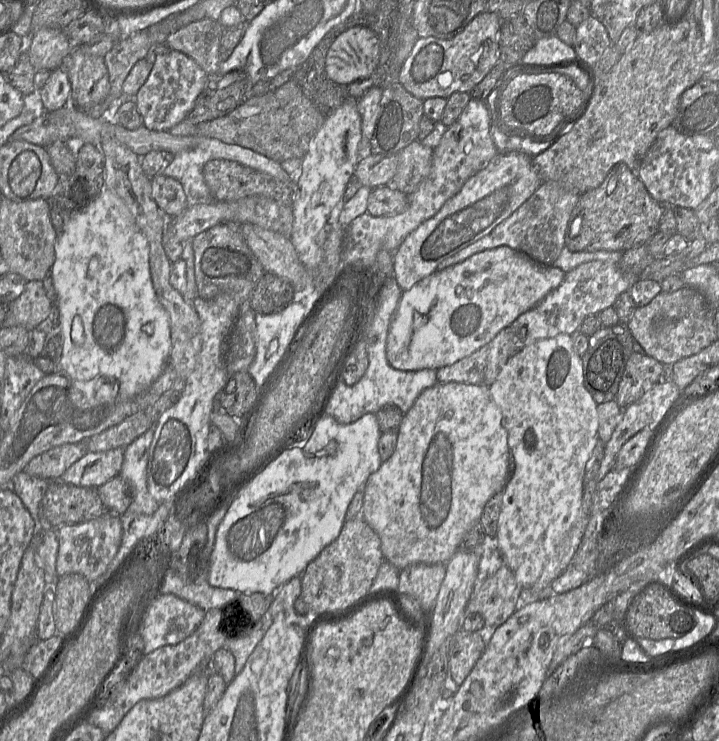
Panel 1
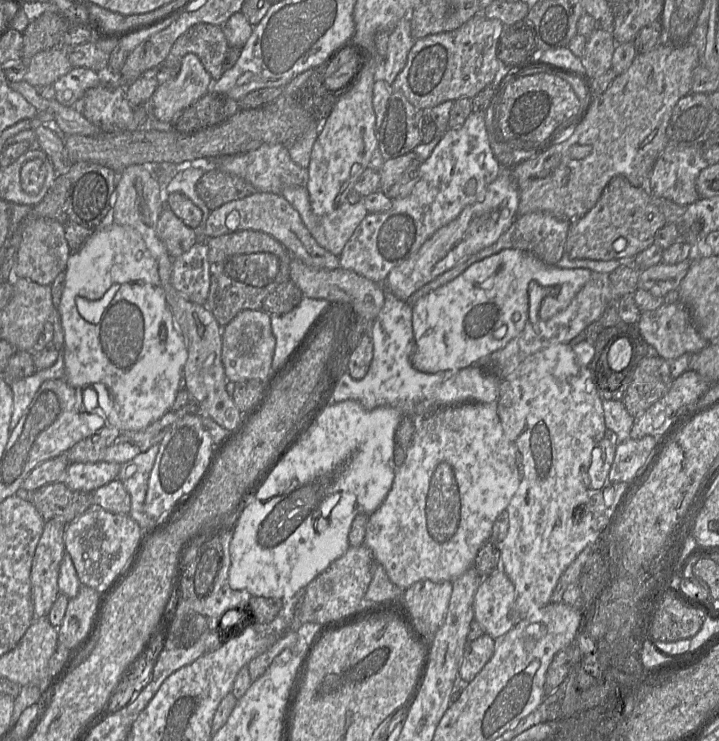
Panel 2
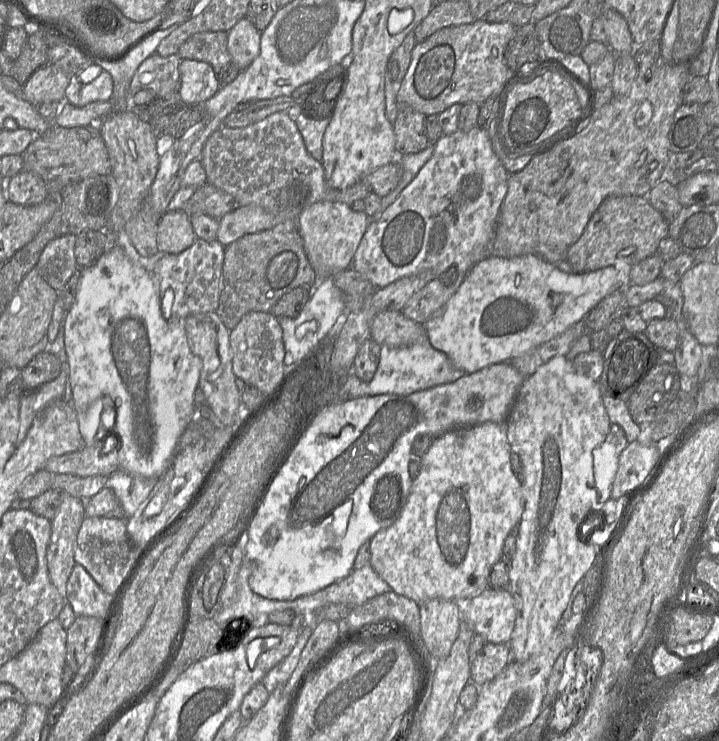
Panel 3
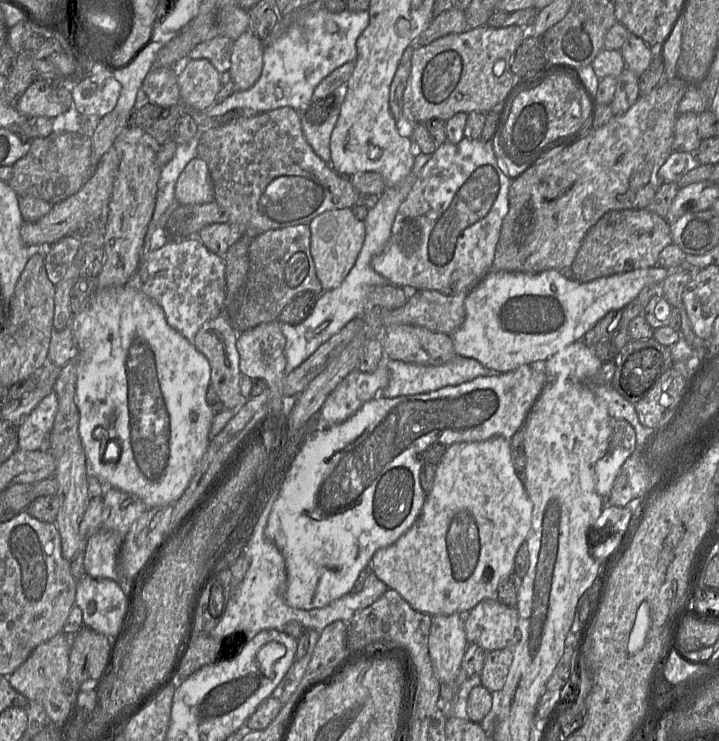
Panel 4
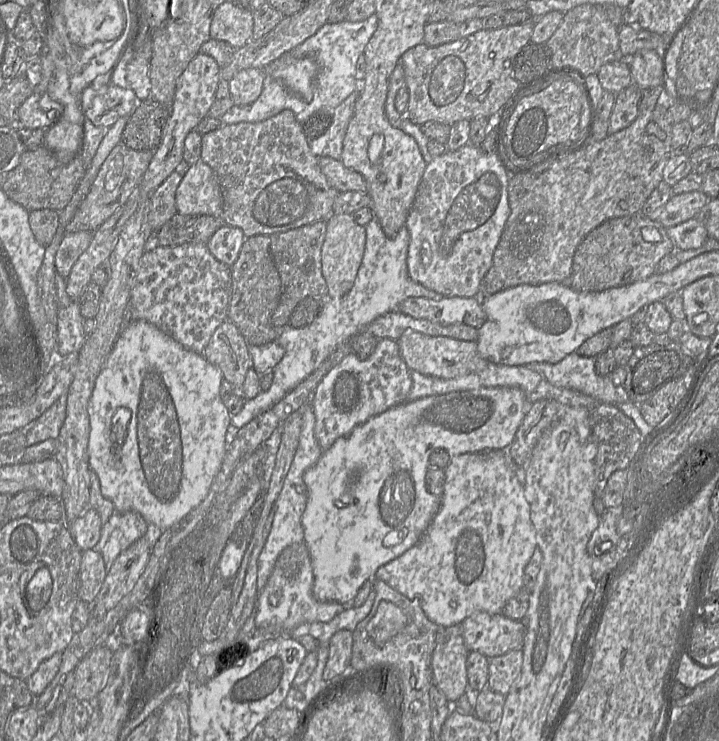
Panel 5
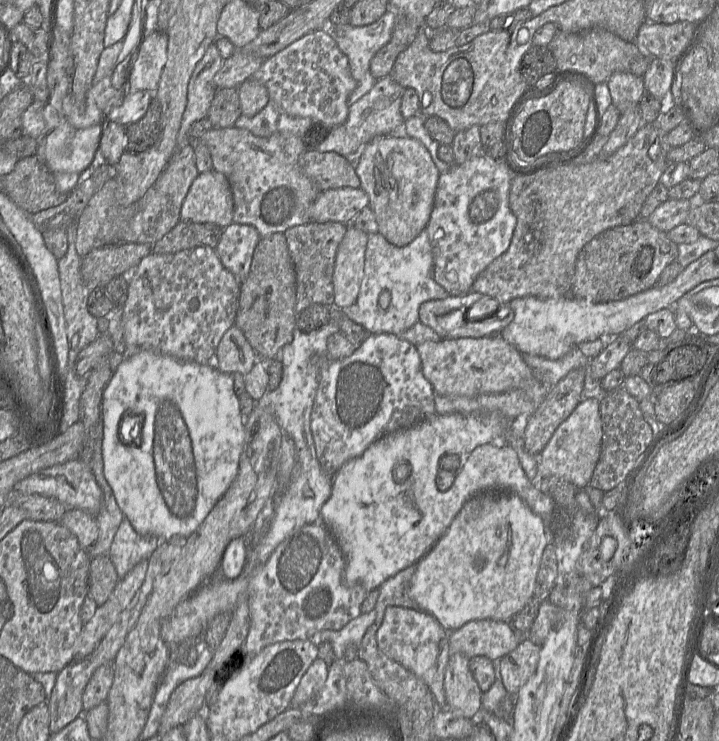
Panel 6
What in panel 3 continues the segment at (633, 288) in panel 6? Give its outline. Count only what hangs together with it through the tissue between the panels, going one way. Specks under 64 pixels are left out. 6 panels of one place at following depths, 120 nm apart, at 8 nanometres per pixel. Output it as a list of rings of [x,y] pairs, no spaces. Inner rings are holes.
[[[608,196],[590,218],[581,237],[567,252],[577,273],[593,272],[615,264],[634,265],[657,254],[659,242],[669,234],[669,222],[644,196]]]

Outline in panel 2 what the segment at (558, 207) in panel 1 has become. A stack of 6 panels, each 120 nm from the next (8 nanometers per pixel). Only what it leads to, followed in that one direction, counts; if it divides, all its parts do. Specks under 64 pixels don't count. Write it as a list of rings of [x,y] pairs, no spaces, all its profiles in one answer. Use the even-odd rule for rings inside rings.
[[[533,212],[517,217],[509,229],[503,233],[492,245],[476,252],[466,259],[460,261],[453,268],[445,271],[428,284],[417,290],[407,302],[412,306],[420,298],[424,297],[431,291],[449,283],[463,273],[470,265],[486,257],[499,253],[504,249],[518,249],[529,252],[543,261],[545,264],[555,266],[565,253],[565,244],[570,228],[570,221],[557,218],[551,214],[543,212]]]

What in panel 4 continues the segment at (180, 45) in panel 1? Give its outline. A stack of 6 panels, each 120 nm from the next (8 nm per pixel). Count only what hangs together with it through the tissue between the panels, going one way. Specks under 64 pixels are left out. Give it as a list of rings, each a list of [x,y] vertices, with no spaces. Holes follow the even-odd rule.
[[[219,35],[197,44],[187,59],[206,59],[222,74],[230,69],[232,49],[233,40]]]

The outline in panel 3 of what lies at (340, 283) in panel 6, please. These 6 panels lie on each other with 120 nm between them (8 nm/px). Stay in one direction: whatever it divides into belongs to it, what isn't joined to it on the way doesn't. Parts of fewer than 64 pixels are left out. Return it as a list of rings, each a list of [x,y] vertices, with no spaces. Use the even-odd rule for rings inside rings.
[[[317,202],[299,214],[296,218],[298,232],[303,240],[308,260],[319,279],[326,279],[351,267],[370,220],[371,217],[364,211],[355,211],[351,205],[341,202]]]

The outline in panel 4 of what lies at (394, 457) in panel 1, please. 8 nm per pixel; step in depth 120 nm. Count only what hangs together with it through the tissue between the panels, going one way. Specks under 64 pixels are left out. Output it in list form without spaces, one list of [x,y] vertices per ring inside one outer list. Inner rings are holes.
[[[495,437],[489,440],[471,443],[456,443],[446,448],[439,464],[435,467],[433,488],[427,498],[416,523],[394,544],[377,550],[372,556],[371,572],[374,573],[388,588],[397,591],[409,605],[430,616],[451,615],[459,613],[464,616],[478,603],[485,599],[497,599],[498,585],[502,579],[514,573],[515,556],[520,546],[526,541],[531,528],[533,504],[529,499],[523,482],[517,476],[512,457],[510,440]]]

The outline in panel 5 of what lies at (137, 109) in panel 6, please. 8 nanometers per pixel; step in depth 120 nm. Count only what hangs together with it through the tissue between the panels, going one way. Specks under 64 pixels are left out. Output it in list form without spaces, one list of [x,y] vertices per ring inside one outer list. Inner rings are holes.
[[[110,83],[105,94],[93,98],[92,106],[84,115],[93,124],[106,129],[120,117],[130,116],[139,101],[132,88]]]

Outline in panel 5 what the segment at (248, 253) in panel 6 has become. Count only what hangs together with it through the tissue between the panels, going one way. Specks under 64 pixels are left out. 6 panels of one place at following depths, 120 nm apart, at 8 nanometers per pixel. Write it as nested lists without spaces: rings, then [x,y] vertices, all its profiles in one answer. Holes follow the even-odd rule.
[[[224,225],[213,234],[206,246],[215,259],[231,267],[237,260],[245,239],[240,228]]]

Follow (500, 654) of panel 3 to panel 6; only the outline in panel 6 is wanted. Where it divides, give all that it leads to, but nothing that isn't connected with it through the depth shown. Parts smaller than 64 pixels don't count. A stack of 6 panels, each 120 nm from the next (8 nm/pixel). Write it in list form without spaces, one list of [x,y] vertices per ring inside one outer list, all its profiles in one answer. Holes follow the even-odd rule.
[[[520,639],[519,645],[498,660],[502,682],[510,695],[516,695],[536,671],[541,646],[530,639]]]

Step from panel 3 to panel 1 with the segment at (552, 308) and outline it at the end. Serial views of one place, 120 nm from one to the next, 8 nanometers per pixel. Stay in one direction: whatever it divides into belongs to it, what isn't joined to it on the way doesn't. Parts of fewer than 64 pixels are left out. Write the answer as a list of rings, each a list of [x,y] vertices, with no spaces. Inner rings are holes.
[[[507,246],[478,252],[463,262],[436,271],[402,292],[387,335],[387,360],[394,369],[402,371],[437,370],[452,365],[489,343],[518,316],[536,306],[563,282],[565,275],[561,269],[538,264]]]

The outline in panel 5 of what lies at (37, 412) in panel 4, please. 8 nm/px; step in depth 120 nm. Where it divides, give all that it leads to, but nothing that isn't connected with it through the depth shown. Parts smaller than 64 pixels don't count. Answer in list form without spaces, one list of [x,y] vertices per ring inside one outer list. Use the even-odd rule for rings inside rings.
[[[63,393],[40,417],[20,429],[26,437],[26,445],[32,446],[47,439],[56,439],[65,420],[67,393]]]

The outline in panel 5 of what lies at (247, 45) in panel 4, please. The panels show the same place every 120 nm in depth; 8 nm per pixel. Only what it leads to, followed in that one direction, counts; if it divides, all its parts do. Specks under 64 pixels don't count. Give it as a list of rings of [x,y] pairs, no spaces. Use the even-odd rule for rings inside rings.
[[[250,68],[237,72],[229,82],[234,105],[246,106],[255,102],[262,93],[264,77],[264,69]]]

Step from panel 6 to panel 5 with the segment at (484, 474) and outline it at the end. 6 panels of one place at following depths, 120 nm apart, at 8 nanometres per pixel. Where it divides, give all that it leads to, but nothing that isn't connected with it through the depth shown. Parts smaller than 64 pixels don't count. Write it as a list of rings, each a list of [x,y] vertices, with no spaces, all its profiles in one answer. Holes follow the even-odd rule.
[[[481,387],[473,390],[428,396],[407,401],[373,417],[357,427],[349,435],[338,439],[328,450],[324,451],[318,462],[307,469],[303,475],[303,481],[308,491],[307,504],[302,515],[303,541],[309,550],[311,558],[314,597],[321,602],[338,602],[345,606],[351,606],[359,589],[366,581],[374,579],[378,568],[398,558],[420,540],[438,514],[442,502],[442,496],[431,494],[426,486],[426,473],[430,467],[429,457],[433,451],[444,449],[451,457],[482,451],[505,451],[512,443],[526,412],[527,396],[520,388],[516,387]]]

